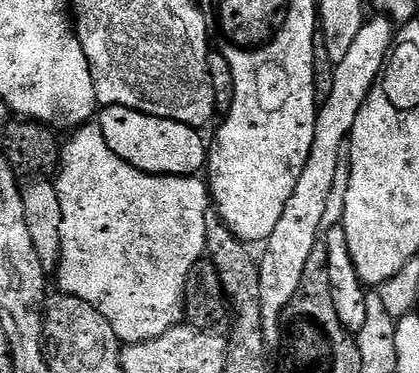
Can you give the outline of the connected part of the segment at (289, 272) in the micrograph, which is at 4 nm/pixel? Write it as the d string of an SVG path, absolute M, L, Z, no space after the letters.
M370 17L359 28L359 36L351 44L347 56L339 60L334 72L334 84L327 102L319 106L315 120L315 136L311 140L309 155L305 161L295 192L283 208L283 217L275 224L275 232L264 243L265 255L259 258L259 300L263 312L263 336L265 345L273 348L281 341L281 314L299 292L303 272L307 268L307 256L315 248L322 233L323 212L327 210L327 196L331 196L331 184L335 184L335 168L343 160L349 134L365 103L365 97L381 77L385 59L395 45L395 26L388 17Z

